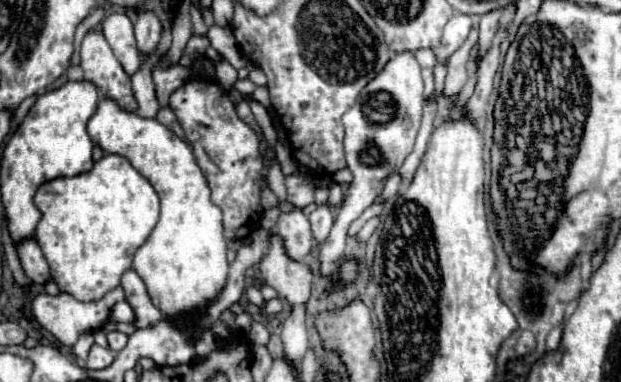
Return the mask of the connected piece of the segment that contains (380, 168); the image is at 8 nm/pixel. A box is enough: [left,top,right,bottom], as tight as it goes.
[320,53,424,277]

